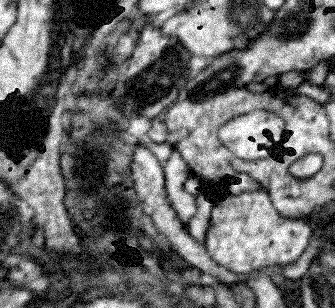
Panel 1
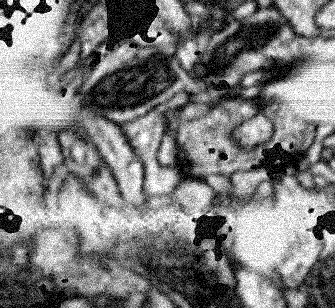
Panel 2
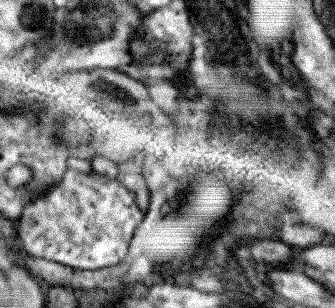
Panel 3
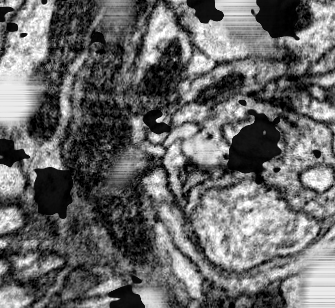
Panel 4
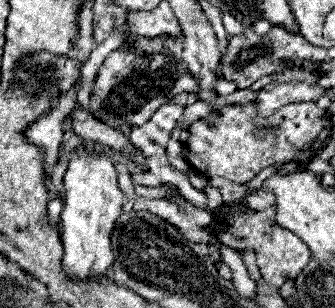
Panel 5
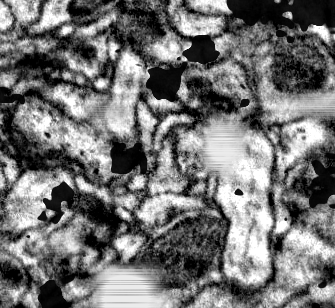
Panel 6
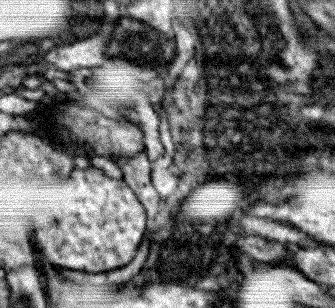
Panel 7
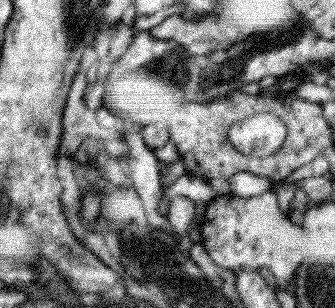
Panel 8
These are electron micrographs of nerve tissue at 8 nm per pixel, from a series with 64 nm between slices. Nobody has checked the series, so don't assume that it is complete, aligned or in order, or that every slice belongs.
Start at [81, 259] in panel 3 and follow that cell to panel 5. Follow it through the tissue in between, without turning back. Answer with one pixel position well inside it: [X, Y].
[279, 255]

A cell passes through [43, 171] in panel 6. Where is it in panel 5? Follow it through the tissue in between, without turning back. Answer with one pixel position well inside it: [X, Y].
[334, 291]

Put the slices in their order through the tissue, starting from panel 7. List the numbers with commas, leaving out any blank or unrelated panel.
7, 3, 4, 1, 8, 2, 5, 6

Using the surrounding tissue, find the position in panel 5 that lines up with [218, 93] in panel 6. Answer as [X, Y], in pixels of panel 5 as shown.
[116, 93]

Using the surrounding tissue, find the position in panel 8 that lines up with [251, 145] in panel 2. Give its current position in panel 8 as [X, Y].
[259, 147]

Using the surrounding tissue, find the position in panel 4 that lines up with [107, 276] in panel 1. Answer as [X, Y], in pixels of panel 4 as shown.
[110, 275]

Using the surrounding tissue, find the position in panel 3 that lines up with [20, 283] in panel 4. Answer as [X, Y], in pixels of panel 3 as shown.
[297, 276]

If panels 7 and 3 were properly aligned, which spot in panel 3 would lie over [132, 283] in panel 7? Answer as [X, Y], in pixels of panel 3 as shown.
[125, 280]

